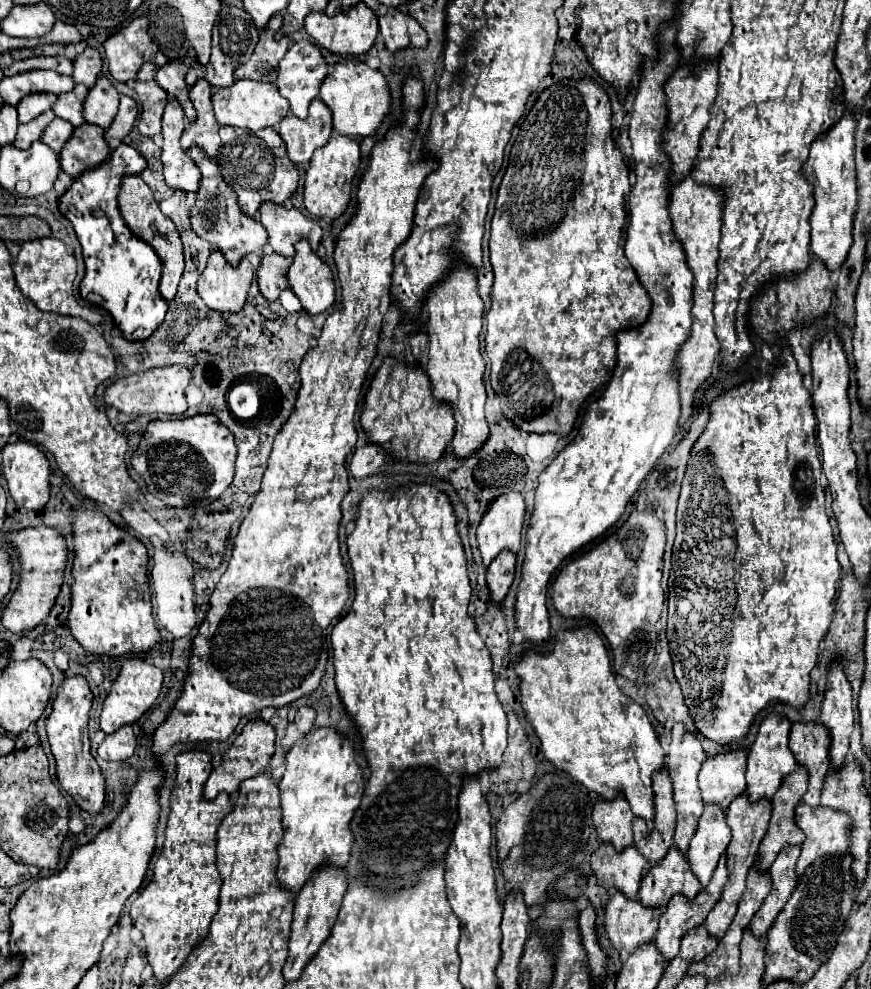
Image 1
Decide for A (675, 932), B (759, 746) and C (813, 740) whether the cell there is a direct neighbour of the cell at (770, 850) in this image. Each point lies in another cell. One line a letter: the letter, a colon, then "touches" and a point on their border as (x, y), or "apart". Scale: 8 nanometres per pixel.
A: apart
B: touches (781, 781)
C: touches (808, 780)

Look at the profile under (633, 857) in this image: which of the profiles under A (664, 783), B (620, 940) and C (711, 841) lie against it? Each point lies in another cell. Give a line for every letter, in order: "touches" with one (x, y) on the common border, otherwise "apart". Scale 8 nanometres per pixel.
A: touches (642, 854)
B: touches (627, 895)
C: apart

